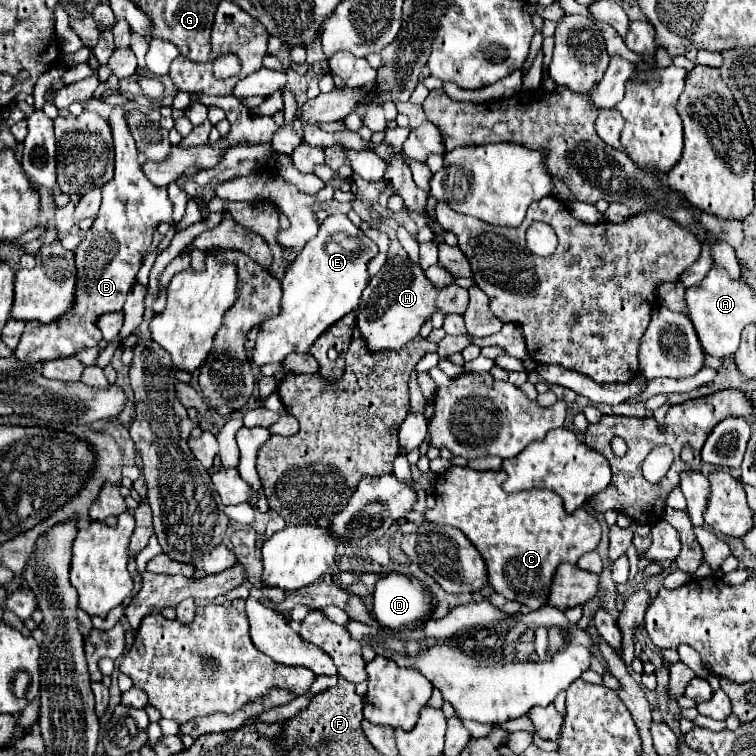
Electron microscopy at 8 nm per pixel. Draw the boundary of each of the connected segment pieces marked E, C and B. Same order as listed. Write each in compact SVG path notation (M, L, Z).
M329 215L319 227L317 237L313 237L289 265L281 281L281 315L263 323L251 357L253 363L281 363L289 353L309 353L309 347L325 329L357 309L361 293L371 281L367 265L377 253L377 245L355 223L351 223L347 215Z
M451 465L437 477L437 503L423 517L431 523L461 529L487 565L489 587L535 611L547 605L559 563L577 563L583 553L595 551L601 541L601 527L597 517L585 509L569 515L563 509L563 499L549 489L505 493L501 489L505 479L505 471L475 471Z
M121 105L113 107L111 117L109 117L109 125L111 125L113 143L115 143L115 177L103 187L103 203L101 203L99 215L97 215L93 227L87 231L85 239L75 249L75 259L77 259L77 299L75 299L75 307L73 307L73 311L69 311L69 315L63 315L61 319L51 321L51 323L39 323L39 321L27 323L23 337L21 337L21 341L15 349L15 359L25 363L27 369L33 369L35 365L51 361L51 359L69 357L69 355L73 355L81 349L87 349L87 347L95 347L103 339L101 331L95 325L97 319L105 313L123 309L127 293L131 291L131 287L137 279L137 271L141 267L143 255L151 249L155 227L161 221L171 221L171 209L173 207L171 207L167 189L165 187L153 187L153 183L149 183L149 179L145 179L141 165L137 163L137 147L135 147L135 141L129 133L129 125L125 121L125 109Z

